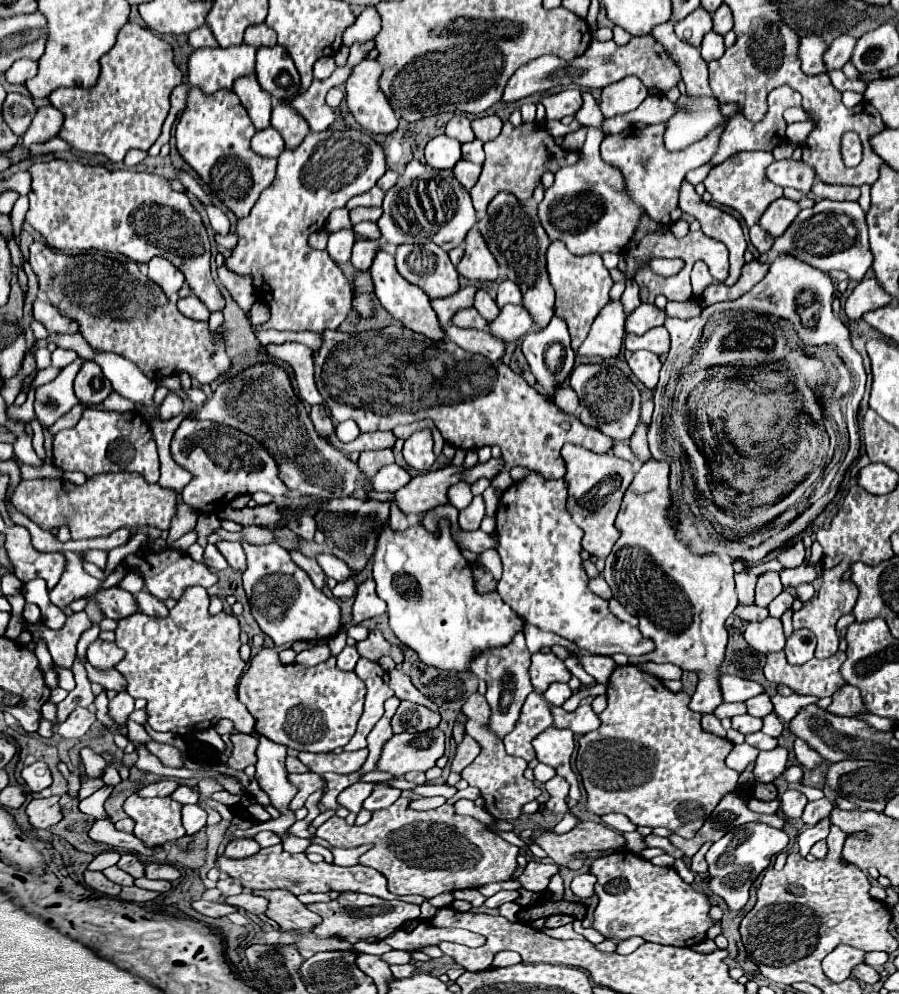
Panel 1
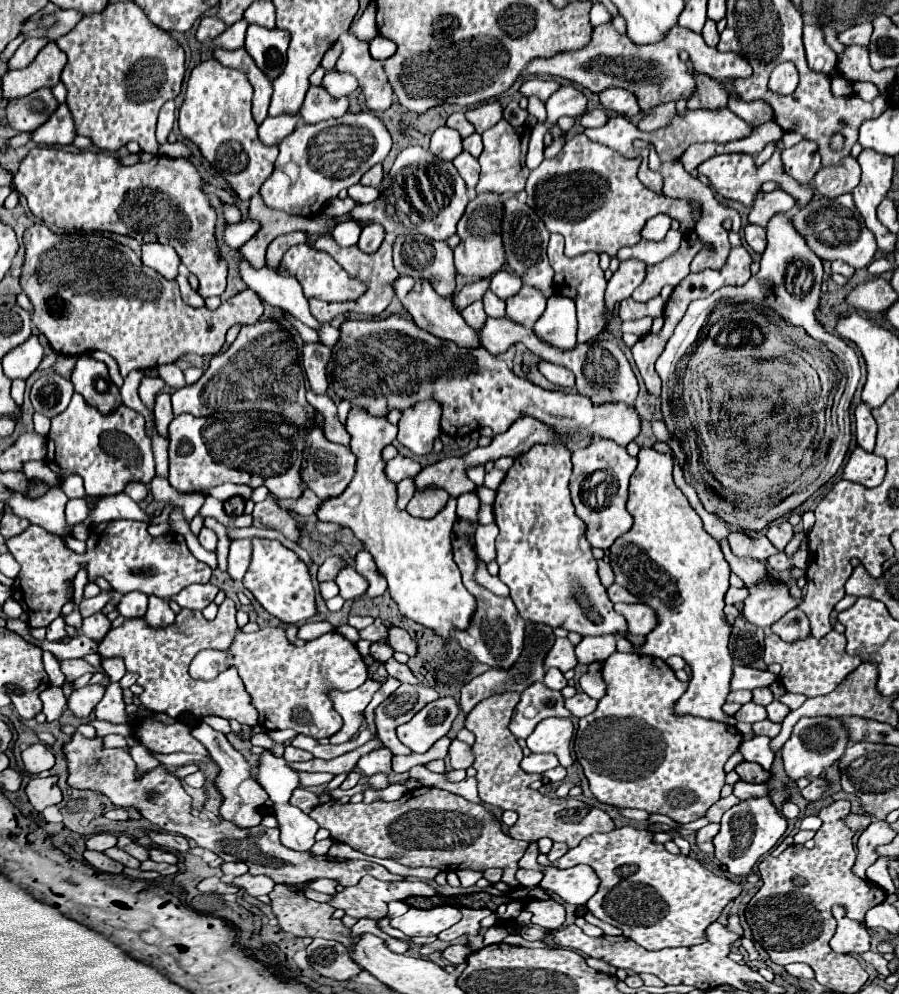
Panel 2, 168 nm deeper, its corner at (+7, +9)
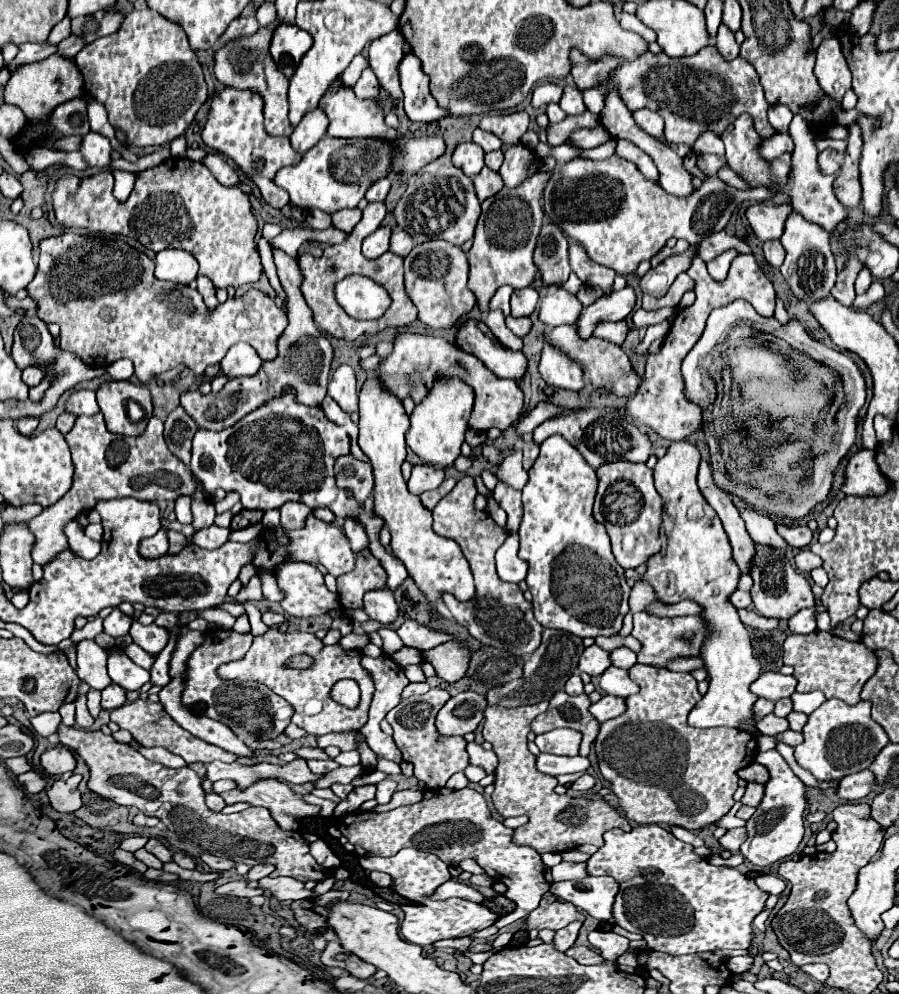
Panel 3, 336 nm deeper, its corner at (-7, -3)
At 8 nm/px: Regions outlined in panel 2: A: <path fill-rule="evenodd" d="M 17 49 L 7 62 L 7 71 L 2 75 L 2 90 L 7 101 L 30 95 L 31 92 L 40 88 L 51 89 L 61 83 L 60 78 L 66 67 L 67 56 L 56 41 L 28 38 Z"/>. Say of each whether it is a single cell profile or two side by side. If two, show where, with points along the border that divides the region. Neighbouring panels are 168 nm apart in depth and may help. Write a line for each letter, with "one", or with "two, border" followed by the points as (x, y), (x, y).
A: two, border (49, 42), (28, 65), (7, 70)

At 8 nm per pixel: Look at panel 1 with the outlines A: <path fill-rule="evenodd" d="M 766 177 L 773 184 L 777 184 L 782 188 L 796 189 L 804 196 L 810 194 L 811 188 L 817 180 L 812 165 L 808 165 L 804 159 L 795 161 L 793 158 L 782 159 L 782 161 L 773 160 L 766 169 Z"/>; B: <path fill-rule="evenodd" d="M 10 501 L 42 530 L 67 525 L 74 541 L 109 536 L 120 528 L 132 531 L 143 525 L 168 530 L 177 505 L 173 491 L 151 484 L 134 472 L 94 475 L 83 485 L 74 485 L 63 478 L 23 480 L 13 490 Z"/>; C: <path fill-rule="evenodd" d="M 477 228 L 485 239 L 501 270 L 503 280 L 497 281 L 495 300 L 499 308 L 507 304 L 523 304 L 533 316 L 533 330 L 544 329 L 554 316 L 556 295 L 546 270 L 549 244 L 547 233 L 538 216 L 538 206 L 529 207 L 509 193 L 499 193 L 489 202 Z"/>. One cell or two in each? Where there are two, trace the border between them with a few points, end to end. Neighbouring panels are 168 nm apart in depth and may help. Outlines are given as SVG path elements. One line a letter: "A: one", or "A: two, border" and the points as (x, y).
A: one
B: one
C: two, border (504, 279), (510, 279), (519, 288), (522, 303)

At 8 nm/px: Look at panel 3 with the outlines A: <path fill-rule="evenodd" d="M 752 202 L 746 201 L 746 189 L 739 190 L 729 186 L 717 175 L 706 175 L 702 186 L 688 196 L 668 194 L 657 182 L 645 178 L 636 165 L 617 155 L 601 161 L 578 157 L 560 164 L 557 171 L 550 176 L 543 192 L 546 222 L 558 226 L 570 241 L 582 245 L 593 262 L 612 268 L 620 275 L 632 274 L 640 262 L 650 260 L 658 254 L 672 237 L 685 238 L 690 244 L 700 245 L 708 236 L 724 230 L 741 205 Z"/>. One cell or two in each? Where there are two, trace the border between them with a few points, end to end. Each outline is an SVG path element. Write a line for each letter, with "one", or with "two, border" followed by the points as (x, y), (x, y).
A: one

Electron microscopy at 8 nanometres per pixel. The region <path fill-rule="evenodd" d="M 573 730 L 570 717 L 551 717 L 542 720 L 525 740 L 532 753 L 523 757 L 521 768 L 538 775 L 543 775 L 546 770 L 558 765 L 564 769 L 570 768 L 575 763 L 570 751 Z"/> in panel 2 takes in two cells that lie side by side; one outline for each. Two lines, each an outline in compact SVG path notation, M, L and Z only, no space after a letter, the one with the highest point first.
M570 717L546 718L533 728L532 734L525 741L532 753L556 755L559 765L568 769L575 763L570 751L573 730Z
M531 753L529 756L523 757L521 761L521 768L523 768L528 773L538 775L543 775L546 770L556 768L558 765L558 758L556 755L552 755L550 753Z

